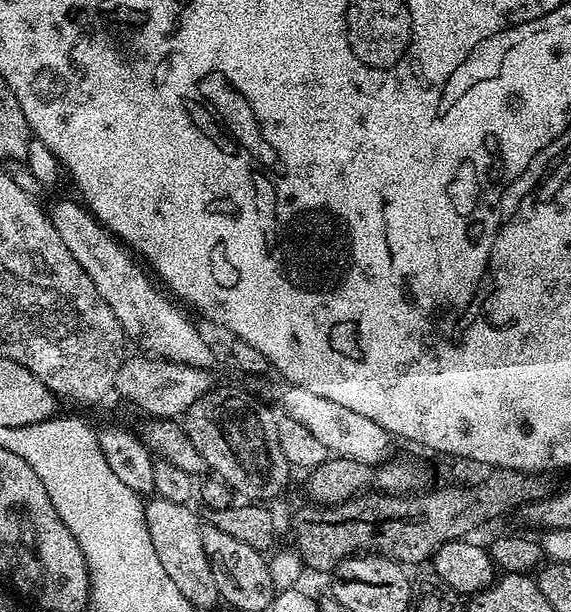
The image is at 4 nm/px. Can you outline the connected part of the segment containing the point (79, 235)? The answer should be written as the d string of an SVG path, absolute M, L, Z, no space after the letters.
M60 198L49 204L47 216L131 341L138 340L151 355L174 363L193 368L214 366L214 354L199 330L148 280L145 269L133 262L121 241L110 235L85 205Z

